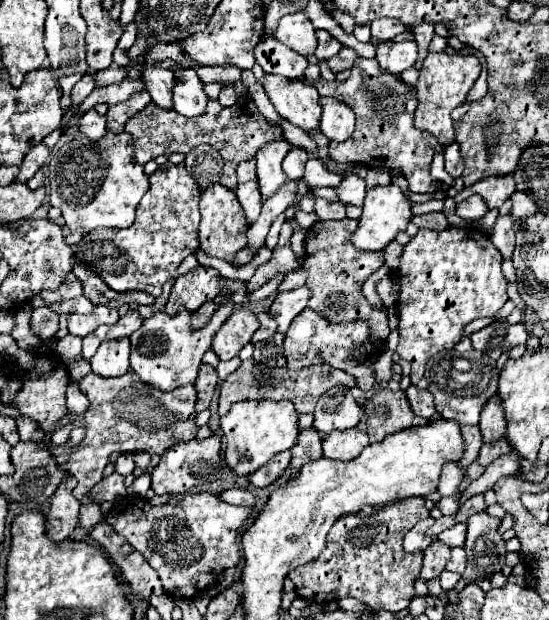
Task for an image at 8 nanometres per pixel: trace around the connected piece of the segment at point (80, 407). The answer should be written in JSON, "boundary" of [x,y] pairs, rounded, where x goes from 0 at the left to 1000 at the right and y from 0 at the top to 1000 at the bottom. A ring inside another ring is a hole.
{"boundary":[[[129,619],[122,626],[122,658],[126,658],[126,665],[151,668],[151,661],[158,661],[158,655],[162,655],[158,639],[137,619]]]}

